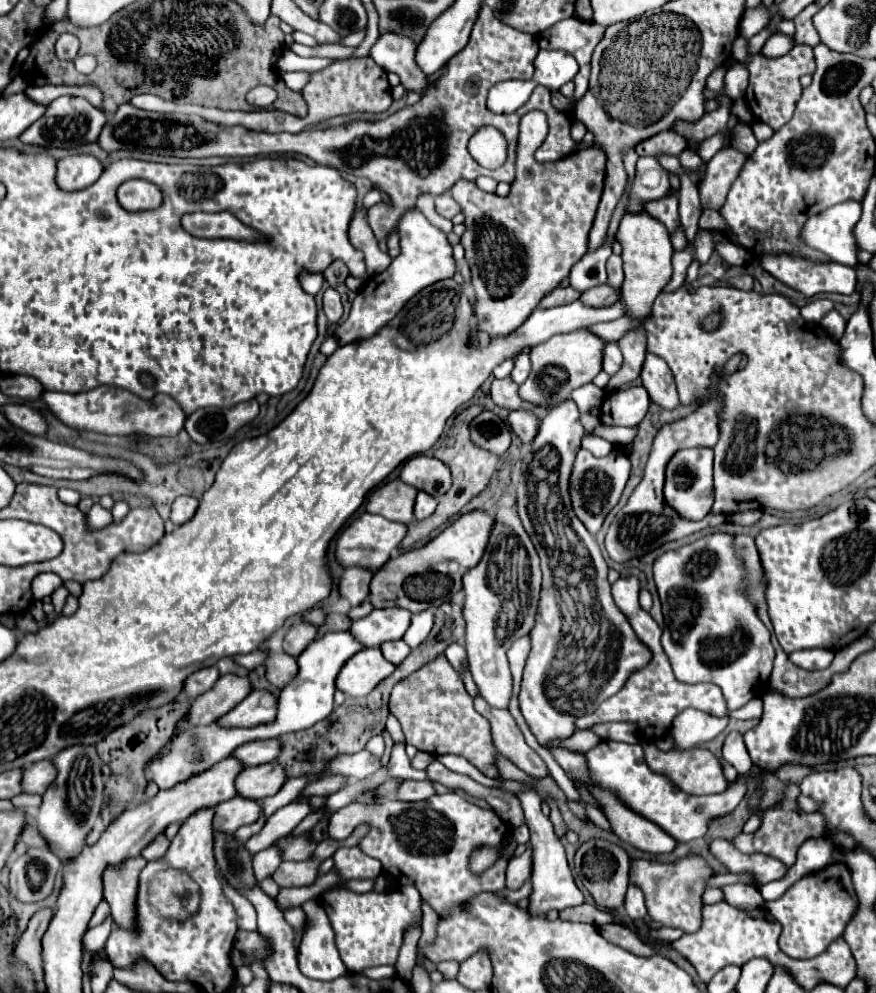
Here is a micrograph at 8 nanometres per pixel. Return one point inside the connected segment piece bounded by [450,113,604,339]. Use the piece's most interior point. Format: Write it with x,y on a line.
519,248

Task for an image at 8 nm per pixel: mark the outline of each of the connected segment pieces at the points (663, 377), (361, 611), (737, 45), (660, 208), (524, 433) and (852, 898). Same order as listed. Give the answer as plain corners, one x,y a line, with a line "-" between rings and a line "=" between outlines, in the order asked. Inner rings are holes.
646,355
644,367
642,367
642,383
644,389
648,391
652,403
656,403
662,409
676,409
680,405
678,393
676,393
676,383
672,379
672,371
666,371
664,359
658,359
656,355
=
367,598
359,606
351,608
348,616
351,618
351,620
358,620
360,618
367,616
372,610
373,607
370,603
370,600
=
738,37
732,47
732,57
738,61
748,61
748,71
750,71
750,85
748,85
745,100
755,118
758,121
768,124
774,131
786,125
794,115
796,103
802,95
802,85
800,85
800,75
814,73
816,63
814,63
814,53
812,47
808,45
796,45
792,47
790,53
778,59
764,59
760,53
754,57
746,55
746,45
748,41
744,37
=
670,191
670,195
664,197
664,199
646,203
646,213
652,215
654,219
658,219
660,223
664,223
664,227
668,229
668,235
672,235
676,231
676,227
680,227
678,197
676,197
674,191
=
512,411
508,415
508,423
512,427
512,431
524,441
524,443
532,443
532,439
536,437
540,419
536,413
532,411
=
830,863
819,872
796,881
780,899
766,903
766,909
780,921
780,949
796,959
812,959
840,937
858,909
858,899
846,864

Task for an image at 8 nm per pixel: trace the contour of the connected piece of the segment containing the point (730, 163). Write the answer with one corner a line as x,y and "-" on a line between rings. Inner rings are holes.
724,147
712,157
712,161
706,163
706,177
698,185
702,207
720,209
724,205
724,199
746,159
748,155
744,155
742,151
736,151
734,147

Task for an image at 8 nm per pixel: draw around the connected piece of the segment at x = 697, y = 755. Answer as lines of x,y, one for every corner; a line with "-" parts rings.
642,743
642,747
644,747
644,753
648,753
648,767
656,773
662,773
662,775
670,777
672,783
678,789
682,789
684,793
688,793
688,787
698,787
700,795
712,795
712,793
722,793
728,787
728,781
722,773
720,761
708,749
694,747
694,749
688,749
688,751
664,753
654,743

